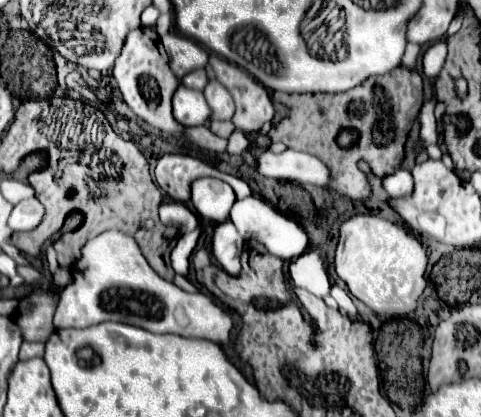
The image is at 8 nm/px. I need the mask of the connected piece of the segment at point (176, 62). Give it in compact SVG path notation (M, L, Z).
M166 34L162 44L170 56L170 68L176 78L186 76L192 70L204 68L208 62L208 52L194 40L180 34Z

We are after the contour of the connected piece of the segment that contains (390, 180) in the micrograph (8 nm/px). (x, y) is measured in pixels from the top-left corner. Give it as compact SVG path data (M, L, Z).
M398 168L394 174L382 178L382 188L384 188L392 198L406 196L406 194L412 192L412 176L410 176L410 172L408 172L406 168Z

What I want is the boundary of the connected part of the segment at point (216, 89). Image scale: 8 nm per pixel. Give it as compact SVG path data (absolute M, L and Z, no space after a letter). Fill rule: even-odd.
M210 80L208 86L204 88L204 96L208 98L208 104L212 108L212 118L214 120L230 120L234 114L234 100L228 94L228 90L216 82Z

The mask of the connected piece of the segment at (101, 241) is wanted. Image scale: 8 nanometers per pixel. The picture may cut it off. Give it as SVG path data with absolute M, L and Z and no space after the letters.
M106 230L96 238L88 240L82 248L82 258L72 266L72 282L60 292L60 304L54 314L56 328L88 328L100 322L124 322L138 328L144 328L154 334L180 334L180 336L194 336L204 338L216 344L224 344L230 338L232 320L230 316L216 306L206 294L202 292L184 292L174 282L166 282L160 278L142 256L136 240L120 230Z

